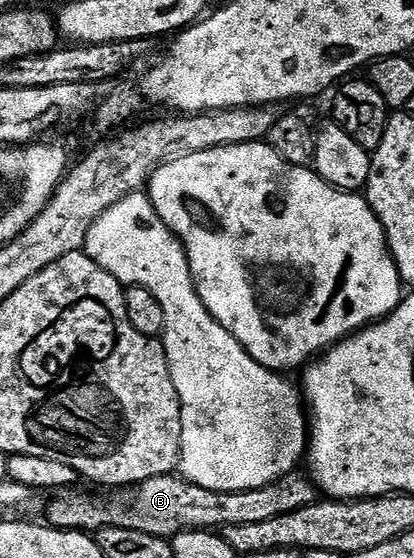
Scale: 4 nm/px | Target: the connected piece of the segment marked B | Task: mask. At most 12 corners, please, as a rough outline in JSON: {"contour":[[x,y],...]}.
{"contour":[[292,471],[260,489],[209,491],[182,475],[108,501],[59,495],[53,529],[175,537],[261,523],[317,500]]}

